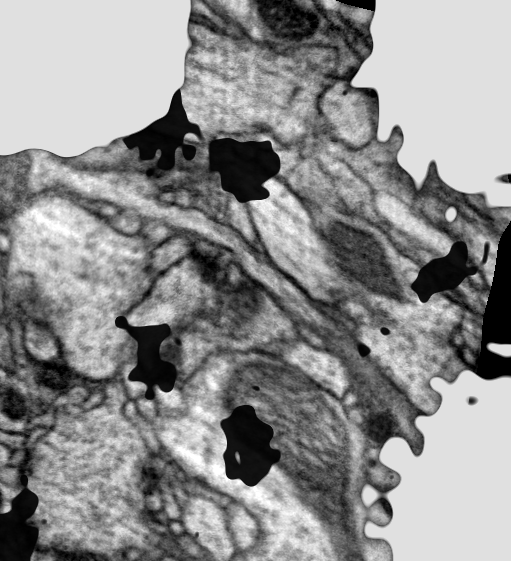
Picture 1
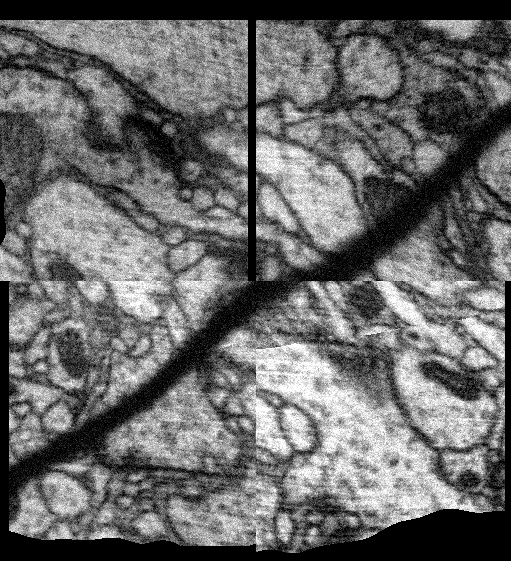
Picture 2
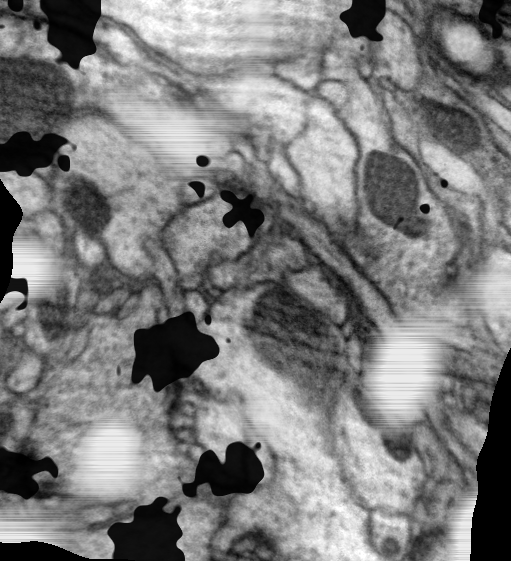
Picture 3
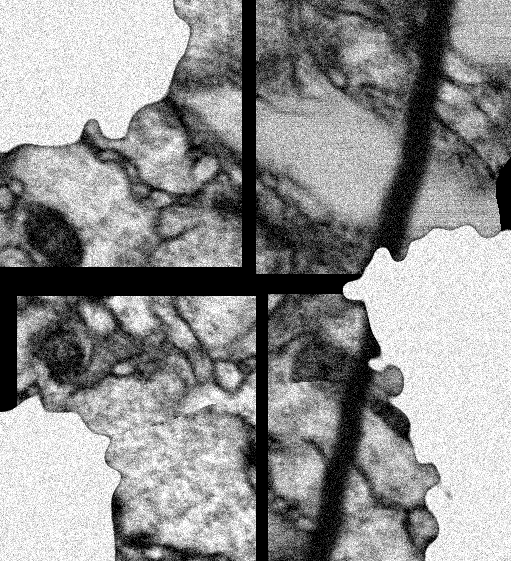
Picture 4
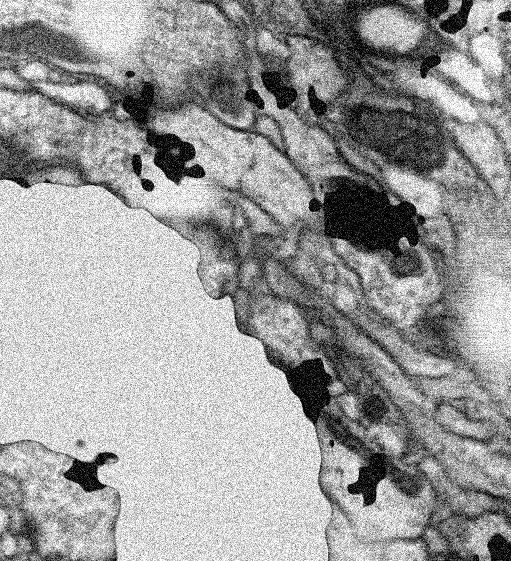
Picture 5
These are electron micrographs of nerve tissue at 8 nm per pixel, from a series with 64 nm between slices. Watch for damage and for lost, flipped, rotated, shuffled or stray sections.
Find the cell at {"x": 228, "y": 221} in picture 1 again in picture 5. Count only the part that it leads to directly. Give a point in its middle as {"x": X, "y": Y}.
{"x": 260, "y": 223}

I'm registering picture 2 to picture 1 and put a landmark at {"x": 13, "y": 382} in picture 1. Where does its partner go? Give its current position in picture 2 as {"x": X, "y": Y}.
{"x": 71, "y": 327}

